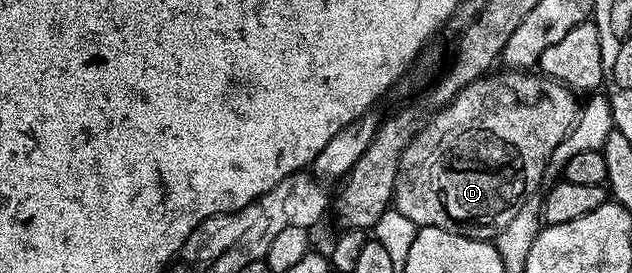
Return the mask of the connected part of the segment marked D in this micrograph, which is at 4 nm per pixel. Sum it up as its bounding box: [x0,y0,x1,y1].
[392,70,578,240]

